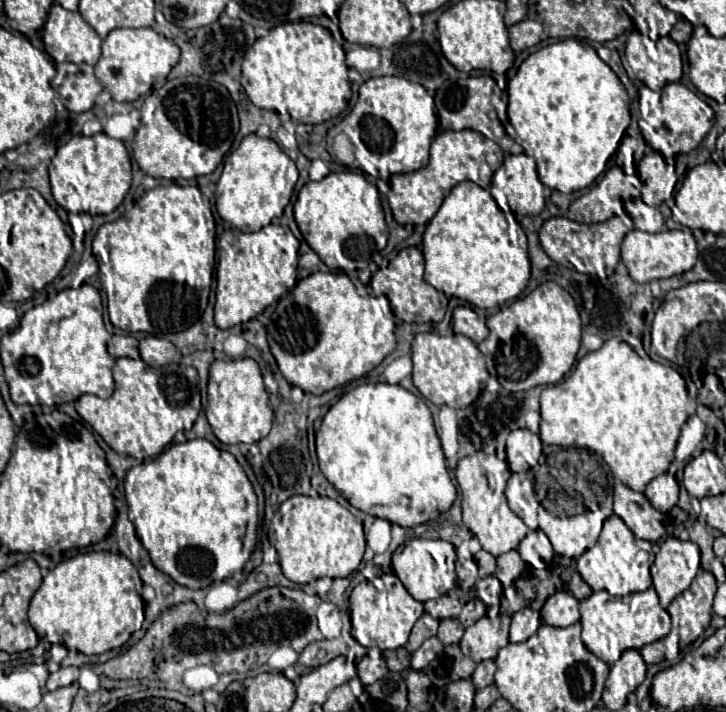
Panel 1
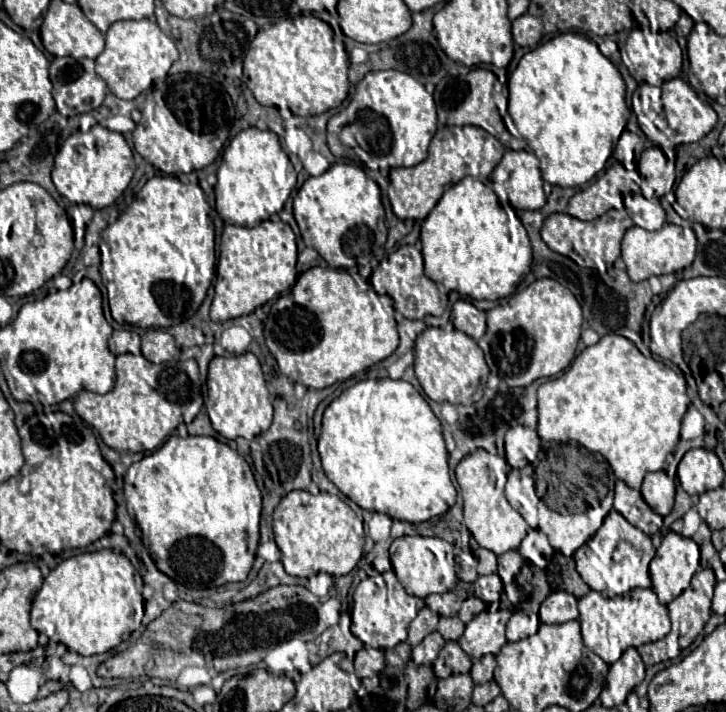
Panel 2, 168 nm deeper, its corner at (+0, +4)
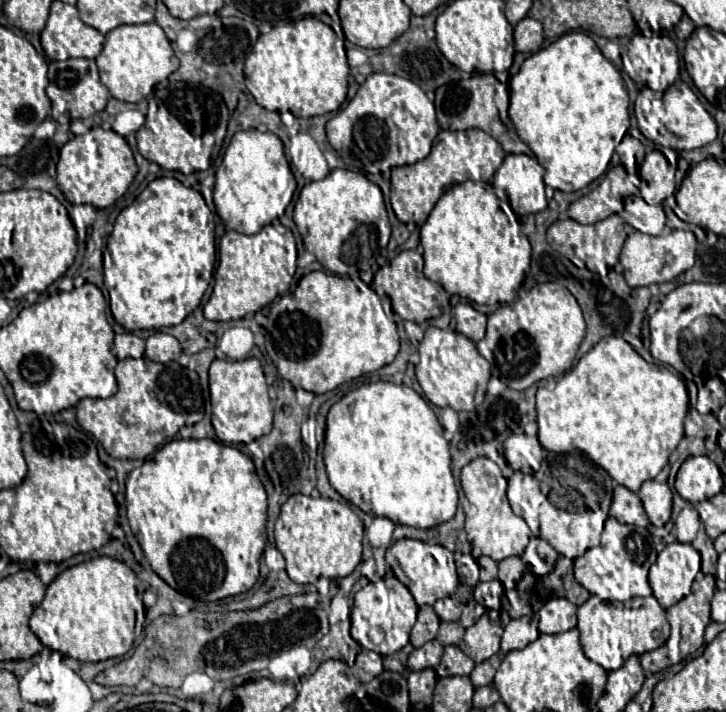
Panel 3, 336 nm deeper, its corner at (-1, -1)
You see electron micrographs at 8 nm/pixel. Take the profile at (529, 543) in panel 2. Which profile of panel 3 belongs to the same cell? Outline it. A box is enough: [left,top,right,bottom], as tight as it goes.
[524,537,558,575]

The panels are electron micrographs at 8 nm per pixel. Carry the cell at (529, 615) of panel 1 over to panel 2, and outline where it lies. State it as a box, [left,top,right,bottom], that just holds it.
[507,610,541,642]

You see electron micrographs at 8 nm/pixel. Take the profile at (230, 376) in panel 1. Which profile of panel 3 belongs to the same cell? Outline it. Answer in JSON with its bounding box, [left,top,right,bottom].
[209,359,272,443]

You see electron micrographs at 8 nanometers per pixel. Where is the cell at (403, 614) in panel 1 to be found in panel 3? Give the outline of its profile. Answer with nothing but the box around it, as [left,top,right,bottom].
[350,576,416,655]

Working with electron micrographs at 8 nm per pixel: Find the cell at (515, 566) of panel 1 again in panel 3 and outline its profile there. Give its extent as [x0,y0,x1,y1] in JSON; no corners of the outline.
[497,557,526,589]

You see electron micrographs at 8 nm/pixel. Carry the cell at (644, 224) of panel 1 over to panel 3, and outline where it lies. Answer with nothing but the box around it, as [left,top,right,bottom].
[620,197,666,235]

